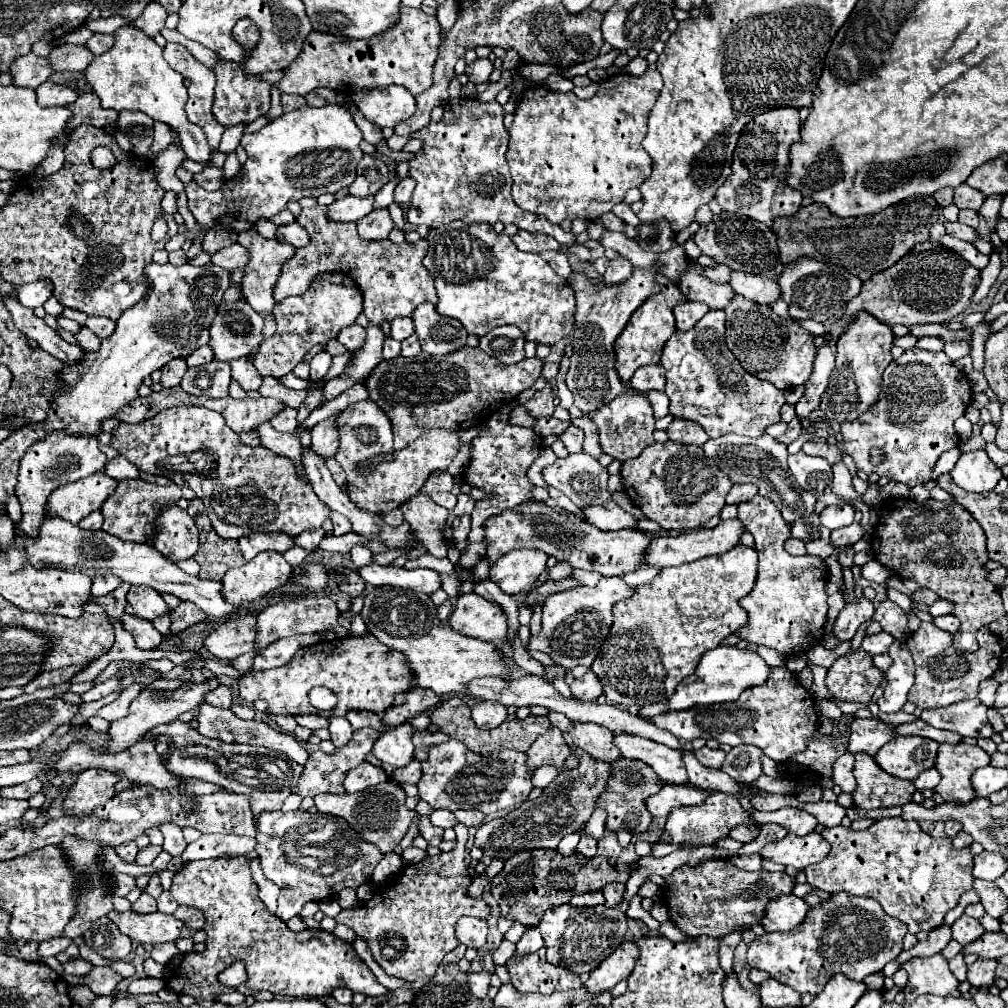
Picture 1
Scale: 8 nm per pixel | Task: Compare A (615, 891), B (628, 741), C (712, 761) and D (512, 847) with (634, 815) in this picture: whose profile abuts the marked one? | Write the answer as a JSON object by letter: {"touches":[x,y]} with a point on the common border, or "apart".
{"A":"apart","B":{"touches":[645,763]},"C":"apart","D":{"touches":[604,787]}}

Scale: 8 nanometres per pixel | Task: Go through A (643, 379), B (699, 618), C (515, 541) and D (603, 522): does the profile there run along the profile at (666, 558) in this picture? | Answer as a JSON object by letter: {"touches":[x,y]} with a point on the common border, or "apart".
{"A":"apart","B":{"touches":[701,558]},"C":{"touches":[645,551]},"D":"apart"}

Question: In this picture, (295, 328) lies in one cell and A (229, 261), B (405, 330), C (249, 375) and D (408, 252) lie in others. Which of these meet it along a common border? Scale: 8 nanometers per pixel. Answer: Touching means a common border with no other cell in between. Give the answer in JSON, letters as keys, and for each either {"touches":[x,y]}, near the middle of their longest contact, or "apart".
{"A":"apart","B":"apart","C":{"touches":[255,368]},"D":{"touches":[295,295]}}

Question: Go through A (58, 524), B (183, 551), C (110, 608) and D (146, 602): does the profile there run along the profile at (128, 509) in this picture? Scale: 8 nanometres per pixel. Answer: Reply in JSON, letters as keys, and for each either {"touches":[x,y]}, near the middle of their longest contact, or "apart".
{"A":{"touches":[122,539]},"B":{"touches":[156,517]},"C":"apart","D":"apart"}

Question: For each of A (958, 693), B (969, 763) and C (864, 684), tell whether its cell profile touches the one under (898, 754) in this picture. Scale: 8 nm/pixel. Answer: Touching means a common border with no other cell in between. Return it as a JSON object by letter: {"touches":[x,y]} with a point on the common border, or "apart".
{"A":"apart","B":{"touches":[936,754]},"C":"apart"}

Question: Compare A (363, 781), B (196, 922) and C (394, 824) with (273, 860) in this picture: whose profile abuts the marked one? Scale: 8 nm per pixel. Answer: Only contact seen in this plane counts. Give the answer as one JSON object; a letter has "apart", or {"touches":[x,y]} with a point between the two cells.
{"A":"apart","B":"apart","C":{"touches":[353,829]}}

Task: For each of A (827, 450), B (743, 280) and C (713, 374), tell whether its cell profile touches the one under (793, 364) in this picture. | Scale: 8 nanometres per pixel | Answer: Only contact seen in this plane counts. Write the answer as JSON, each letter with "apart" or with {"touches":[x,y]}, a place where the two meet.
{"A":"apart","B":{"touches":[753,300]},"C":{"touches":[740,363]}}

